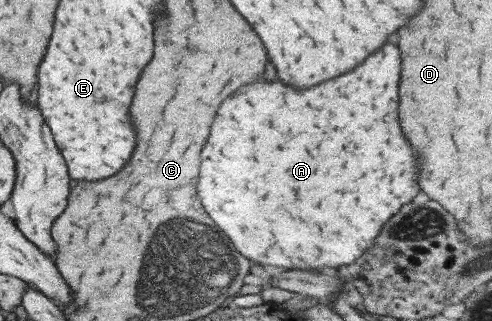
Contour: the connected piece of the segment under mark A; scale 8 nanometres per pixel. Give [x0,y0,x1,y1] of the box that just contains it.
[197,43,419,272]

